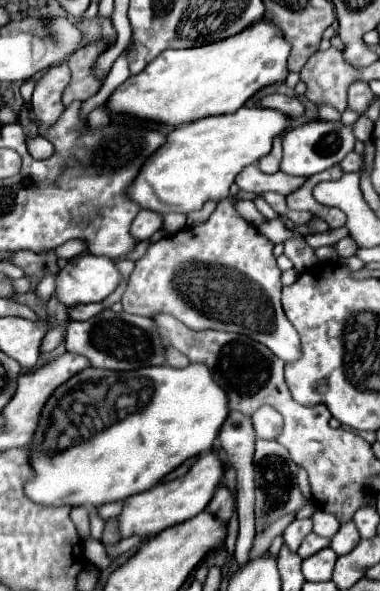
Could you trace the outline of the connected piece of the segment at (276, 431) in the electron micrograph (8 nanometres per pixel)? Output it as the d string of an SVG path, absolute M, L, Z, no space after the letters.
M262 405L252 415L252 421L254 421L256 435L262 439L276 439L282 433L282 425L284 425L282 415L276 409L272 409L270 405Z

